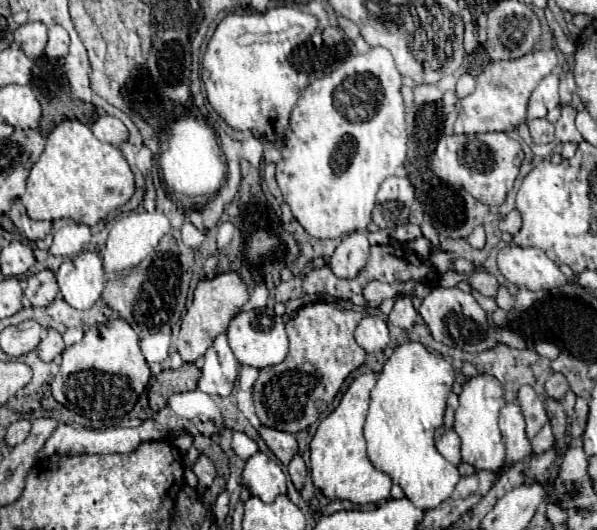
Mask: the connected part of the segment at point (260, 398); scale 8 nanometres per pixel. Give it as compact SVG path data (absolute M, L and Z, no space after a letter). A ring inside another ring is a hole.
M310 303L310 305L304 305L298 309L296 317L292 317L286 323L286 333L288 333L288 341L290 341L290 351L288 351L286 359L278 365L260 369L260 377L252 389L256 415L262 425L276 427L276 429L288 431L288 433L298 433L318 421L320 411L318 411L316 403L332 403L336 393L340 391L344 379L366 361L366 351L354 339L356 325L360 323L362 317L364 317L364 313L360 313L360 311L338 309L332 303Z

